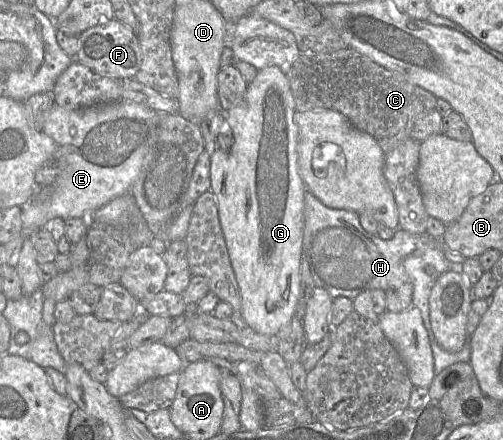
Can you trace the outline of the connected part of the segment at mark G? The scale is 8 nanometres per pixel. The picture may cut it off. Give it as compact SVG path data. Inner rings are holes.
M275 65L258 70L253 81L248 83L243 100L227 111L224 135L232 136L231 147L221 149L217 138L211 155L210 190L216 197L223 236L241 294L240 321L264 335L276 335L291 320L300 297L303 212L307 189L298 170L296 111L288 76Z

